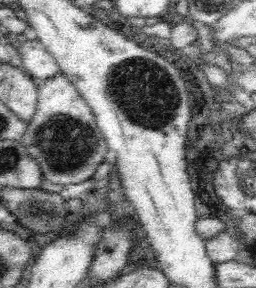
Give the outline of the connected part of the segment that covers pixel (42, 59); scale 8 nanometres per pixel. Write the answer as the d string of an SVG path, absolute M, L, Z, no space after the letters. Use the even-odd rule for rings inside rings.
M38 39L28 40L19 47L23 69L37 81L50 79L61 73L58 62Z

